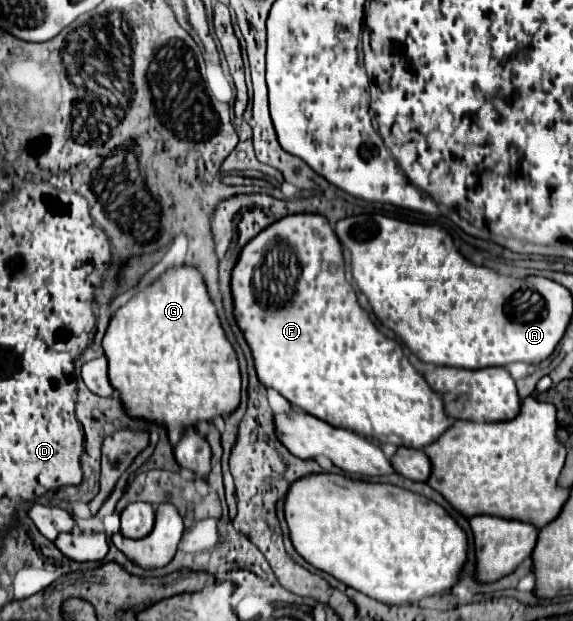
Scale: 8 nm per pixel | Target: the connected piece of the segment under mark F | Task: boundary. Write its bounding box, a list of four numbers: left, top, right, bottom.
[230,214,454,448]

